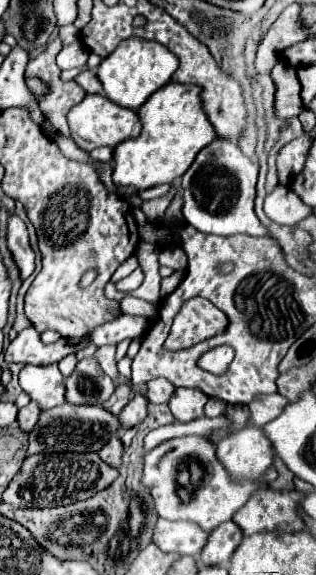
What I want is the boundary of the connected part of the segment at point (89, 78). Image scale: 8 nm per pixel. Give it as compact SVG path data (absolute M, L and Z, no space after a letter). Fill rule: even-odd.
M83 70L81 74L75 76L75 82L87 92L87 94L101 94L101 82L91 70Z

